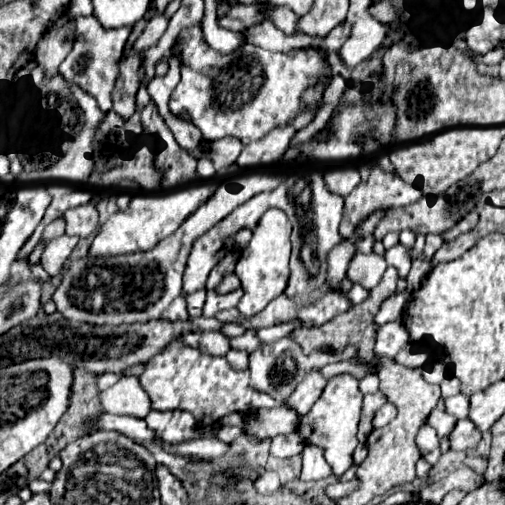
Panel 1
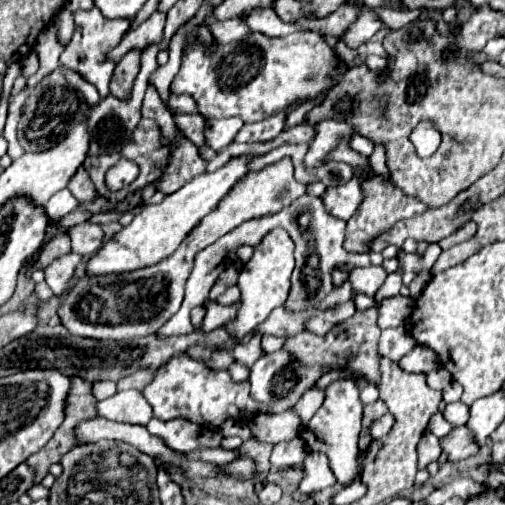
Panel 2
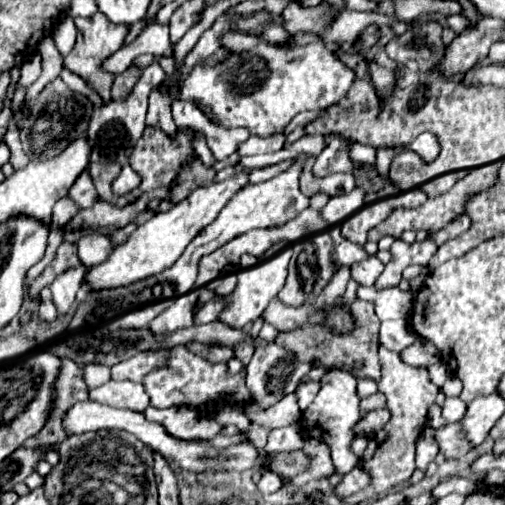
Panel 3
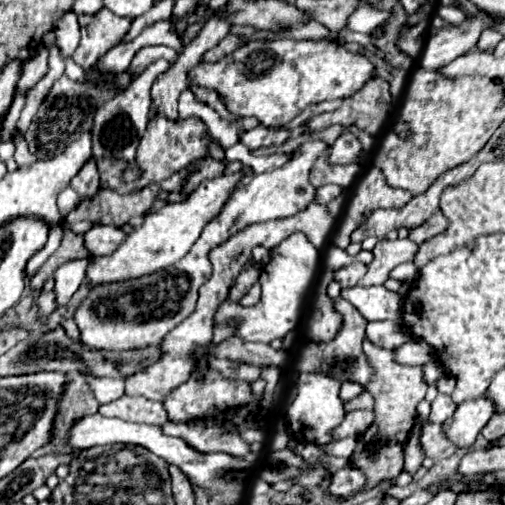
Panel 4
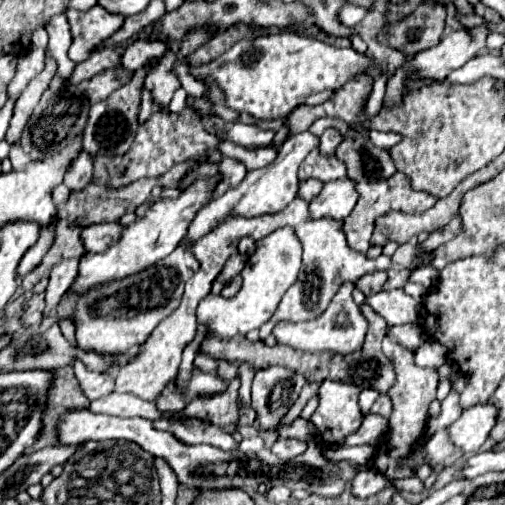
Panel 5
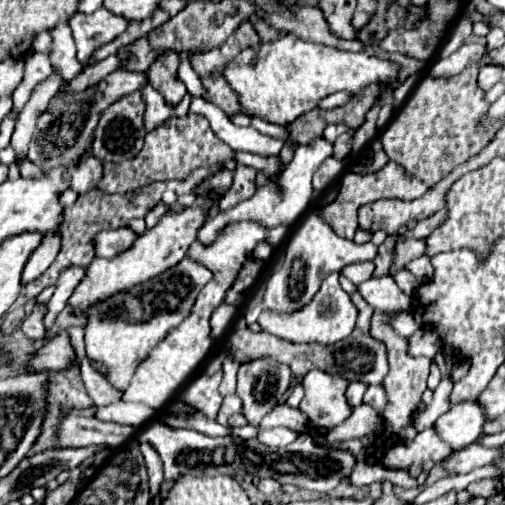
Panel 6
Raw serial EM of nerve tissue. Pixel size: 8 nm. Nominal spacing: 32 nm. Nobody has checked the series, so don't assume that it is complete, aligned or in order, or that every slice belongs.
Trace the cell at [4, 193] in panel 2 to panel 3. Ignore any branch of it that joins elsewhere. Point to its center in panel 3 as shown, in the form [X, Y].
[32, 193]

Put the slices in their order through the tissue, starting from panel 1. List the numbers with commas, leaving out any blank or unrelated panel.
1, 2, 3, 4, 5, 6

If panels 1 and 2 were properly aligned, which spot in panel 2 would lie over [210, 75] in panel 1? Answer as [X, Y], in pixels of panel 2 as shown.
[209, 64]

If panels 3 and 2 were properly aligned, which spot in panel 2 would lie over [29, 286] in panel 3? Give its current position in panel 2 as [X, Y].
[24, 272]

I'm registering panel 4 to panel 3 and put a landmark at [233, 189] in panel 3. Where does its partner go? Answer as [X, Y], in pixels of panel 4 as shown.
[239, 180]

